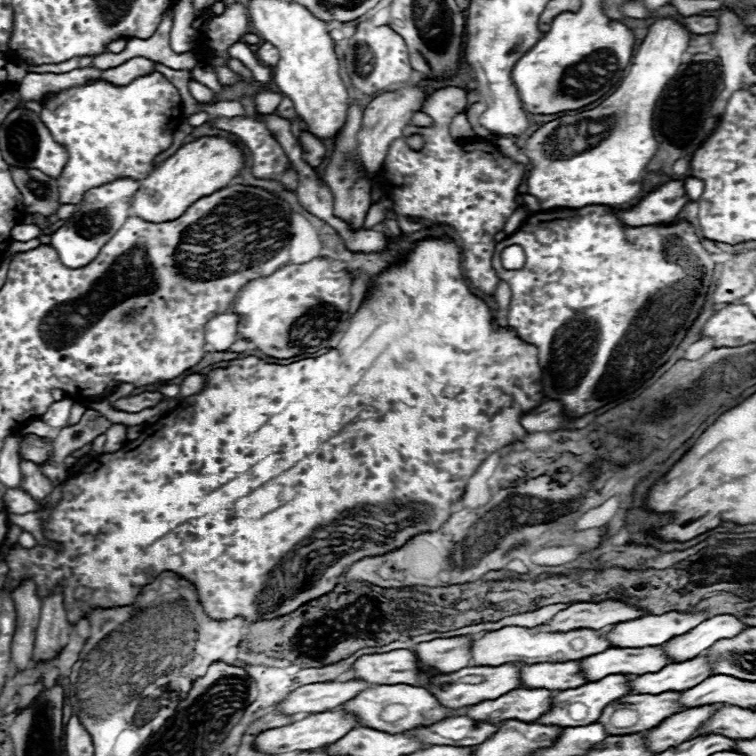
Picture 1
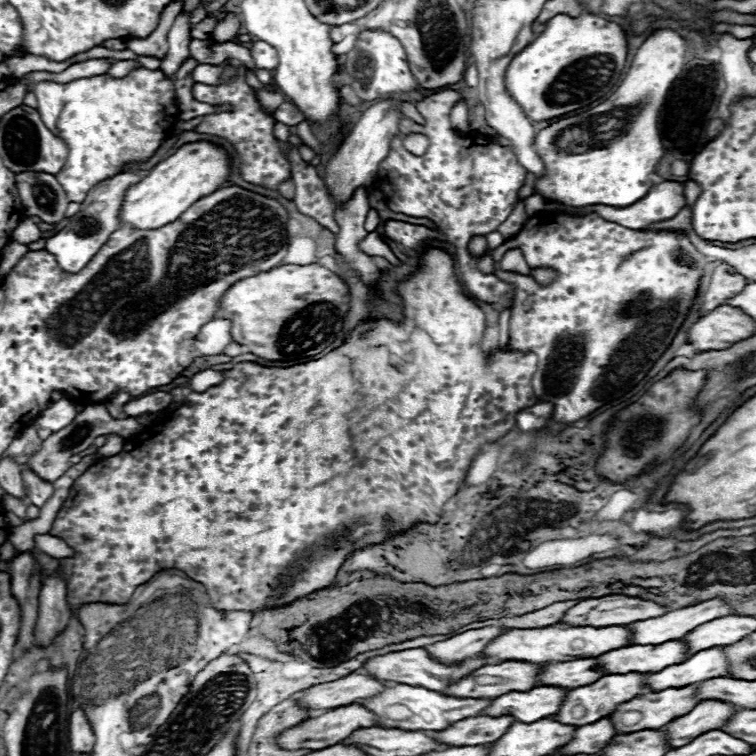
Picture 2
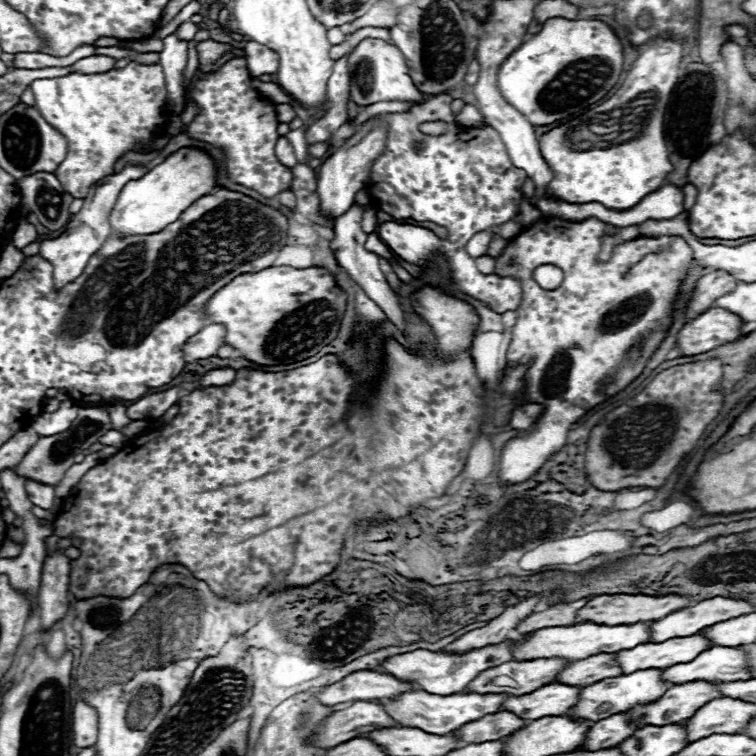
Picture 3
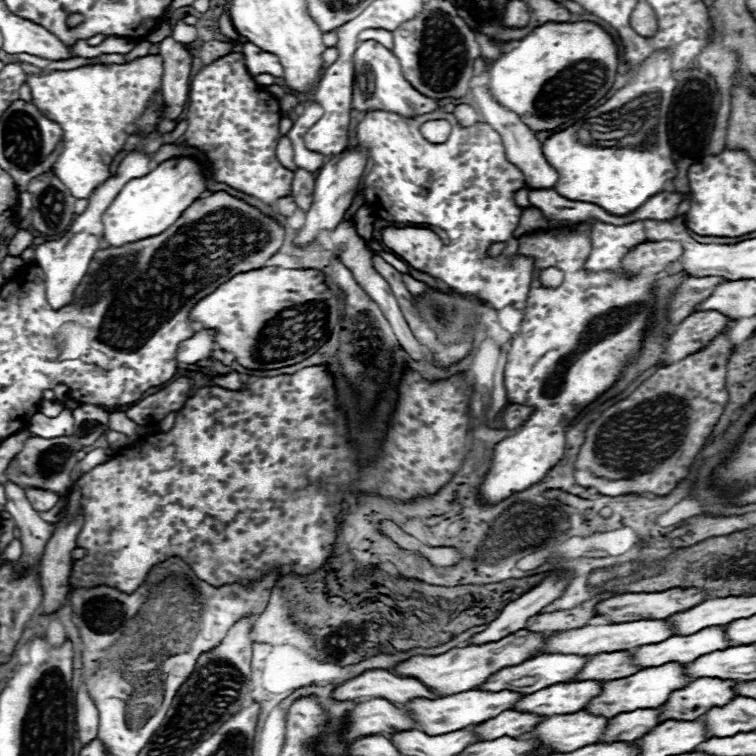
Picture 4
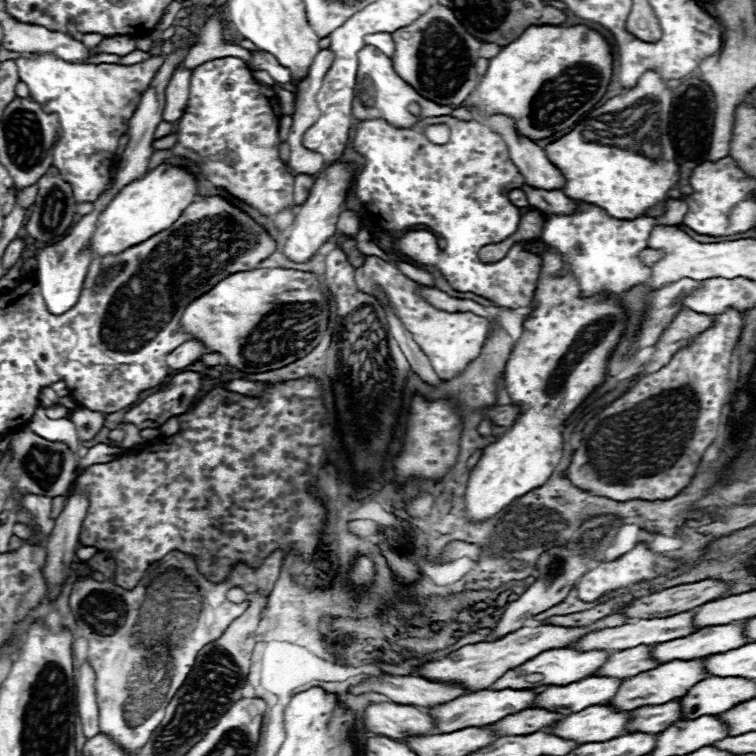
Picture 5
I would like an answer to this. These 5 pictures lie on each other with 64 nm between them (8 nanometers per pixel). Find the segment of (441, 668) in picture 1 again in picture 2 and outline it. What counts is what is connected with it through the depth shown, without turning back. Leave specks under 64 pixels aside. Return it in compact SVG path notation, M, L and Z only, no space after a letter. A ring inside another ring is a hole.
M494 626L482 630L468 630L464 634L426 646L426 652L430 652L430 656L434 656L434 660L442 664L460 664L462 660L482 652L482 648L500 632L502 628L494 628Z

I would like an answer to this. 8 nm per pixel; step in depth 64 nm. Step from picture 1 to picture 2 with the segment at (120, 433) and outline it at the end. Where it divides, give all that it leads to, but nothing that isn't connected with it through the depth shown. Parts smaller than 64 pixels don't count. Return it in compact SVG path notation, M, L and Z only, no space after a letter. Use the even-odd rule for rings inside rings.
M108 434L106 444L98 448L98 456L114 456L124 448L124 438L120 434Z

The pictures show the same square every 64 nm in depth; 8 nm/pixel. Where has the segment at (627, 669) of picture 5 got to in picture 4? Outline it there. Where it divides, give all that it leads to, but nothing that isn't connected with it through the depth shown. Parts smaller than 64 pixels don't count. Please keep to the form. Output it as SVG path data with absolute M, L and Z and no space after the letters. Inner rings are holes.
M604 652L592 656L582 672L574 676L574 680L616 680L618 676L630 676L638 672L640 668L634 668L630 664L630 652Z

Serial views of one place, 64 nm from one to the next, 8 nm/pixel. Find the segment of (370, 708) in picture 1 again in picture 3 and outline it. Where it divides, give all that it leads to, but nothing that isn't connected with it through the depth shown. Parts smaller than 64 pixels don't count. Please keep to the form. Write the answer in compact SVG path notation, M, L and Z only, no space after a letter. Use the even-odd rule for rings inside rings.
M406 690L396 698L390 700L378 700L390 716L406 728L422 728L424 732L430 734L448 734L456 728L460 728L466 722L478 720L486 714L496 714L500 710L500 704L508 698L506 694L502 696L478 696L478 694L450 694L450 696L438 696L430 694L426 690Z

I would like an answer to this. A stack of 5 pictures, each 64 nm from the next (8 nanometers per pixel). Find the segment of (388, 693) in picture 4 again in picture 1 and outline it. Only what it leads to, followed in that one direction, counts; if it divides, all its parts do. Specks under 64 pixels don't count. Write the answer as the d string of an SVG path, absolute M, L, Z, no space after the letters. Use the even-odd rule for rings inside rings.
M360 680L306 684L288 692L284 700L280 700L276 706L284 714L318 714L344 704L346 700L354 698L358 692L366 688L368 684Z

